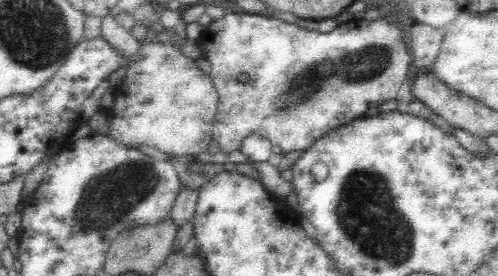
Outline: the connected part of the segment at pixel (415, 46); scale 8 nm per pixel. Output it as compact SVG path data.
M424 23L412 24L408 39L413 55L412 64L422 66L421 69L432 67L438 58L445 33L442 29Z

